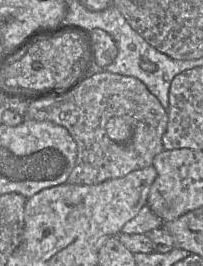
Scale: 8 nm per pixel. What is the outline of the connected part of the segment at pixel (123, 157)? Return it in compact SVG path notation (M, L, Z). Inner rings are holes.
M105 70L103 72L93 75L90 78L87 78L80 86L78 86L76 89L74 89L67 95L30 101L30 104L23 118L24 120L26 119L34 121L50 121L64 127L70 133L77 145L77 158L74 168L72 169L67 179L67 183L69 184L92 185L99 184L110 179L124 177L132 171L152 166L154 157L163 150L165 150L162 145L162 136L167 129L168 114L166 109L163 108L159 100L148 90L148 88L140 80L130 76L110 73ZM112 117L122 117L131 126L132 137L126 143L116 143L108 137L106 133L106 123Z

